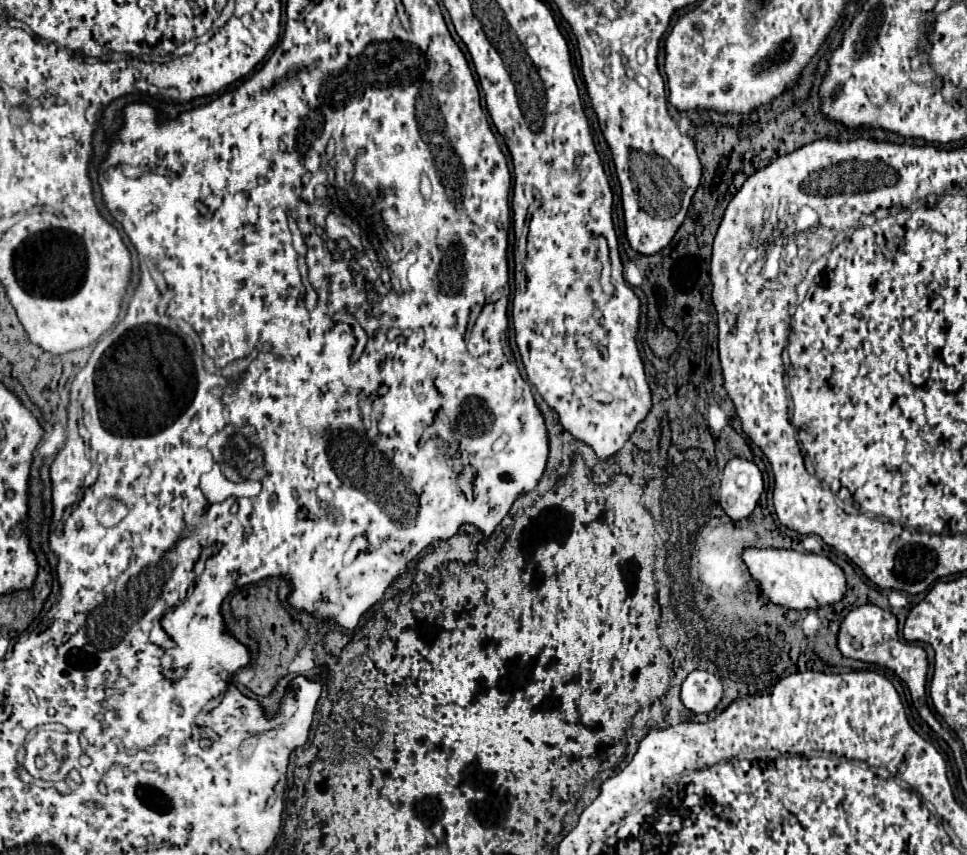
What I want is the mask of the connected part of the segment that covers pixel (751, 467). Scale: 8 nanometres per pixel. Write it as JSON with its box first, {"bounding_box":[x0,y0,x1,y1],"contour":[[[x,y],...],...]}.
{"bounding_box":[720,458,764,522],"contour":[[[732,458],[720,482],[720,506],[732,522],[744,520],[756,508],[764,492],[764,480],[758,466],[744,458]]]}

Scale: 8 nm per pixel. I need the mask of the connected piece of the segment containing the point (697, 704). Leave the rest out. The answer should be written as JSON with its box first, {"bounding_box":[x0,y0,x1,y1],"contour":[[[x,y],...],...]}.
{"bounding_box":[682,670,722,714],"contour":[[[694,670],[682,684],[682,704],[694,714],[710,714],[722,700],[722,682],[716,674]]]}

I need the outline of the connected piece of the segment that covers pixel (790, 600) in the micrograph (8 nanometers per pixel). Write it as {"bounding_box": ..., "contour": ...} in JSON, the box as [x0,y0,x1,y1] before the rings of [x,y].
{"bounding_box":[742,548,846,610],"contour":[[[748,548],[742,554],[750,574],[760,582],[760,588],[768,598],[784,608],[792,610],[816,610],[830,606],[846,596],[846,576],[838,564],[826,556],[800,554],[796,550],[774,550],[774,548]]]}

